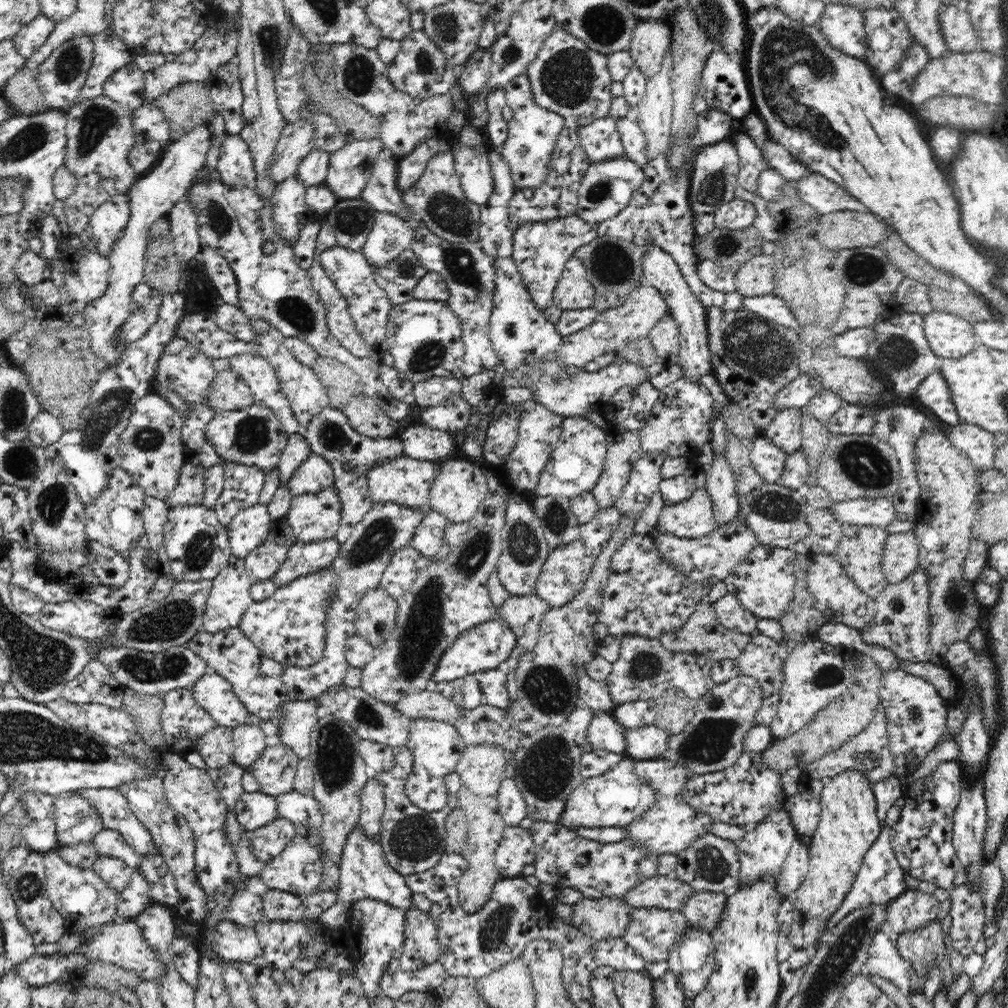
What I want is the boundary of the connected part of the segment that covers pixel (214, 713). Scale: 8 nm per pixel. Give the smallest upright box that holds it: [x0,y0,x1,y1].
[190,671,254,730]

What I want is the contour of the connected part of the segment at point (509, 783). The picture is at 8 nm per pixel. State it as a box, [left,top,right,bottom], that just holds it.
[495,776,527,826]

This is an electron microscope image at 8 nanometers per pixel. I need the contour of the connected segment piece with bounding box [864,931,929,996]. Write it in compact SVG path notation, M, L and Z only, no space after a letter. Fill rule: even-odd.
M878 931L869 948L869 957L864 966L866 976L879 976L890 982L893 985L900 986L898 989L904 989L902 986L908 986L909 996L922 993L924 987L924 980L928 976L926 974L918 974L914 972L913 975L902 976L902 968L904 968L904 958L900 958L899 952L896 952L896 942L893 942L888 936L881 931ZM920 982L922 988L914 988L914 984Z

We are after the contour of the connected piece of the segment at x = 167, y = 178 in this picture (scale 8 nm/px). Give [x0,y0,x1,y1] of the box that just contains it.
[84,123,214,370]

